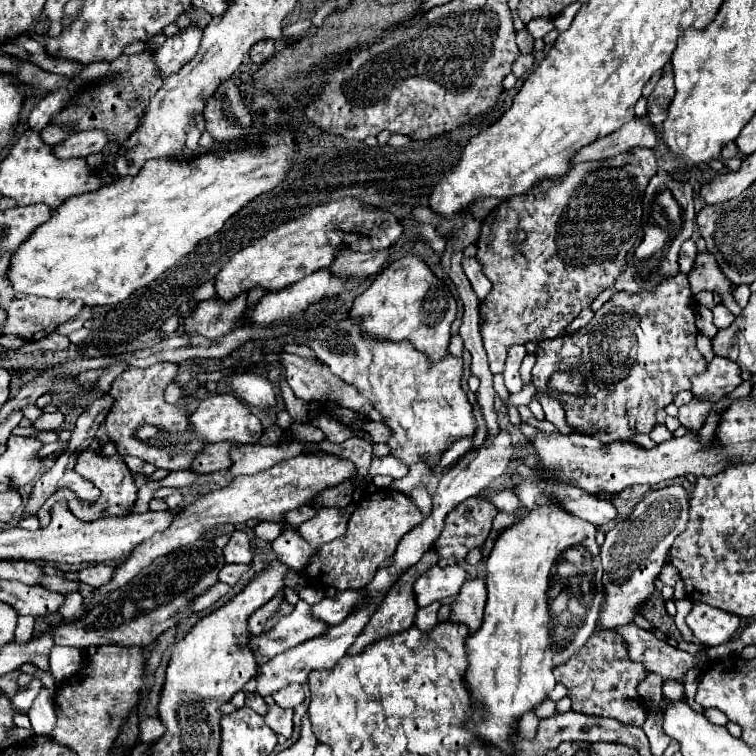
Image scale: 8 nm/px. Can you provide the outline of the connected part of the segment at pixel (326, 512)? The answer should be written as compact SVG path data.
M319 509L319 513L301 523L295 531L313 547L319 549L321 545L337 539L339 535L345 533L347 517L341 517L339 509Z

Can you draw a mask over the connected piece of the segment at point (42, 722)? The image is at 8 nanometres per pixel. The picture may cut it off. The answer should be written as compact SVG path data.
M43 691L29 709L29 719L35 735L51 735L57 725L57 715L53 709L53 697L49 691Z

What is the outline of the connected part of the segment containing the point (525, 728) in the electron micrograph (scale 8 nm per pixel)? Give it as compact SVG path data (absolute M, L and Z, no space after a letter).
M527 711L521 719L519 719L519 739L533 739L535 737L535 727L537 727L539 719L535 717L533 711Z

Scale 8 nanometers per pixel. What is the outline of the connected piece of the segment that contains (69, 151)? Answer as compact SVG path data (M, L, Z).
M77 131L67 141L55 147L55 155L59 155L59 159L87 157L89 153L103 151L105 145L109 145L107 131Z

